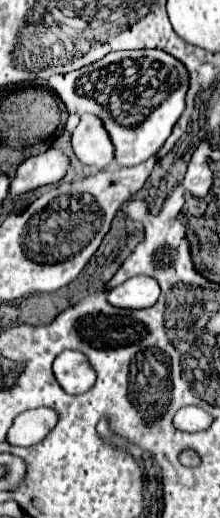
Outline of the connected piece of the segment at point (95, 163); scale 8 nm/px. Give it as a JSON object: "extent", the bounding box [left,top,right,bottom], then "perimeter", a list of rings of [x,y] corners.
{"extent":[72,115,114,169],"perimeter":[[[96,115],[80,117],[78,127],[72,131],[72,149],[84,165],[104,169],[114,161],[112,139]]]}

